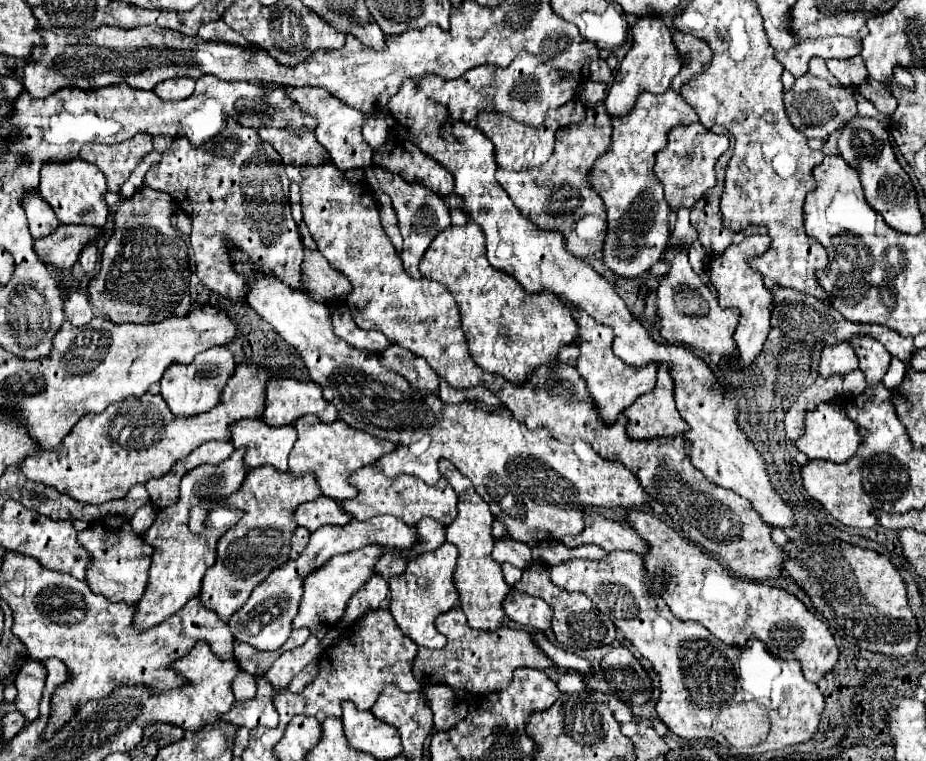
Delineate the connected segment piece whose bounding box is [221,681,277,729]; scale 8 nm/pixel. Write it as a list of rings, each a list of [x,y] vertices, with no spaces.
[[[267,681],[257,683],[257,697],[249,701],[235,701],[231,711],[221,717],[221,721],[231,721],[233,725],[255,729],[259,725],[263,727],[275,727],[277,725],[277,711],[273,709],[273,695],[275,689]]]

